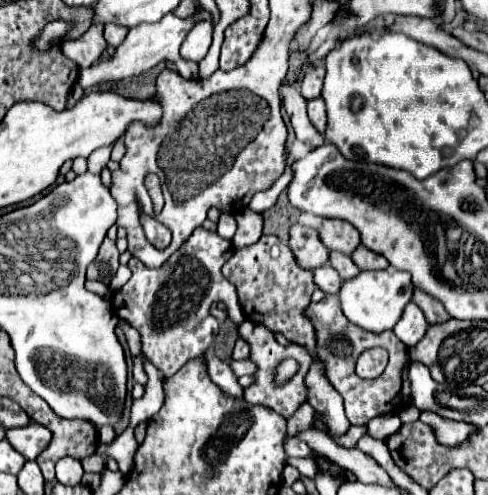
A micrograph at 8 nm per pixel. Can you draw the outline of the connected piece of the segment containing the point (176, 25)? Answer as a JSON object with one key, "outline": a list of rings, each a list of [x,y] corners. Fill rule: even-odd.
{"outline":[[[198,8],[192,16],[188,18],[178,18],[176,14],[168,14],[168,18],[162,18],[160,22],[156,22],[156,26],[148,26],[148,24],[140,24],[132,30],[128,30],[128,36],[126,40],[116,48],[114,56],[106,62],[98,62],[90,68],[84,68],[80,70],[80,76],[78,76],[78,84],[86,90],[94,84],[100,84],[100,82],[114,82],[114,80],[122,80],[122,78],[132,78],[132,76],[138,76],[150,68],[154,68],[158,62],[164,62],[164,60],[170,60],[174,62],[179,74],[186,79],[198,79],[199,67],[192,67],[192,61],[184,60],[180,58],[178,50],[184,42],[184,38],[188,36],[188,32],[192,30],[192,24],[198,22],[198,20],[210,20],[210,14],[202,8]]]}

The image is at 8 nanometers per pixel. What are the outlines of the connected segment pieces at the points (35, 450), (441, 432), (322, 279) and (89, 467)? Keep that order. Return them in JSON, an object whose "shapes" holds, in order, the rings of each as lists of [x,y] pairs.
{"shapes":[[[[30,422],[24,428],[10,428],[6,440],[28,460],[36,460],[38,454],[50,444],[50,430],[42,424]]],[[[422,412],[422,414],[420,414],[420,420],[436,430],[438,442],[444,444],[444,446],[452,446],[456,440],[458,440],[458,444],[460,444],[460,442],[472,432],[472,426],[470,426],[470,424],[446,420],[446,418],[442,418],[442,416],[438,416],[438,414],[432,414],[432,412]]],[[[322,266],[322,268],[314,270],[314,282],[326,294],[338,294],[340,286],[342,286],[342,278],[340,278],[340,274],[336,274],[336,270],[332,266]]],[[[94,454],[94,456],[88,456],[82,460],[82,468],[84,468],[84,472],[102,472],[104,464],[102,464],[102,458],[98,454]]]]}

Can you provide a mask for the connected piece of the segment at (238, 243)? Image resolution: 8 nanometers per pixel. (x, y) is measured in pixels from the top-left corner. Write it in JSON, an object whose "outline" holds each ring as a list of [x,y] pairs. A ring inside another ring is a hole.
{"outline":[[[246,208],[236,214],[236,222],[238,222],[238,232],[232,238],[236,248],[254,244],[262,236],[262,216],[260,214]]]}

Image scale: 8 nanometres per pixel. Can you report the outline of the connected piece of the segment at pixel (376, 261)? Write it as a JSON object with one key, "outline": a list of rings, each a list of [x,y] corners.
{"outline":[[[358,246],[354,252],[352,252],[352,260],[354,264],[360,268],[360,270],[386,270],[390,264],[384,256],[364,248],[364,246]]]}

